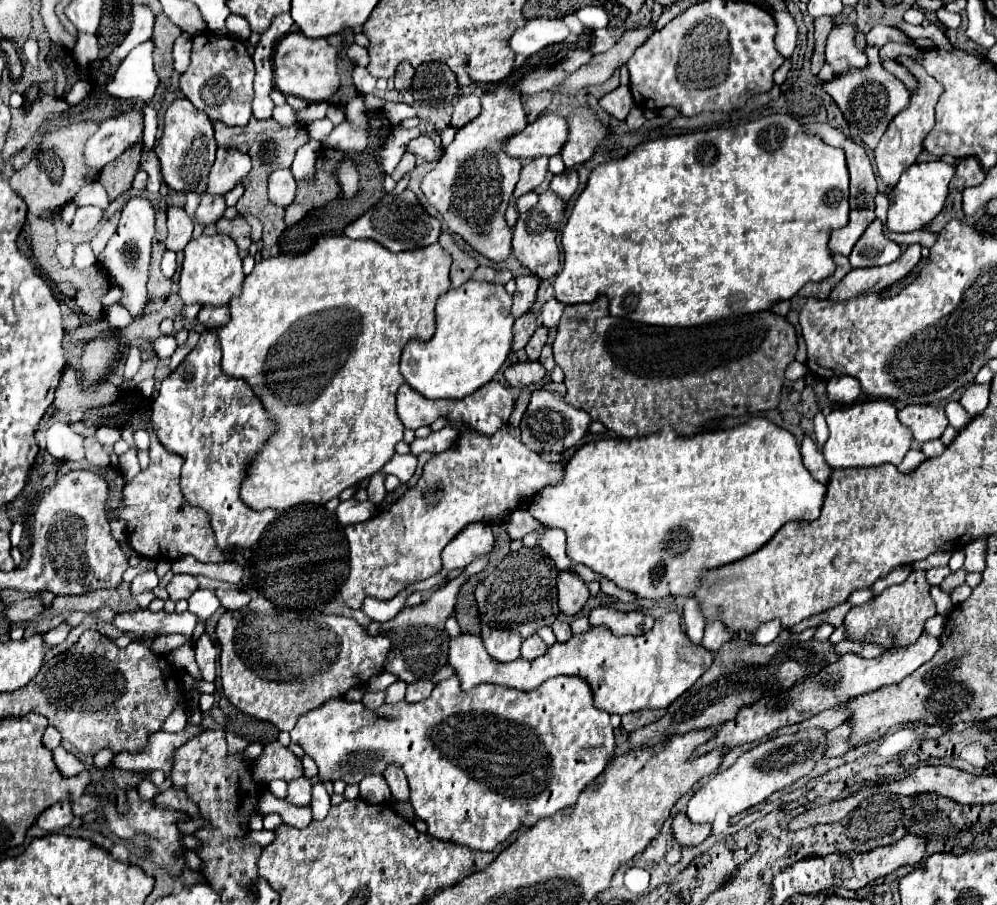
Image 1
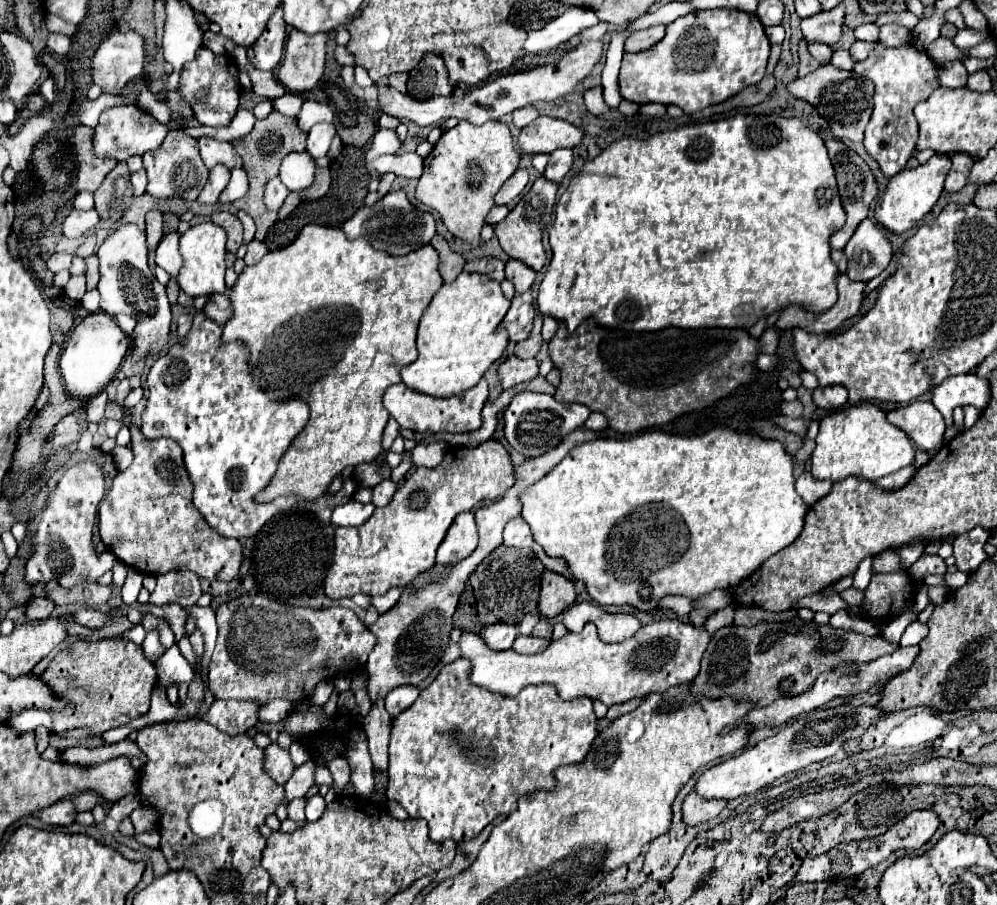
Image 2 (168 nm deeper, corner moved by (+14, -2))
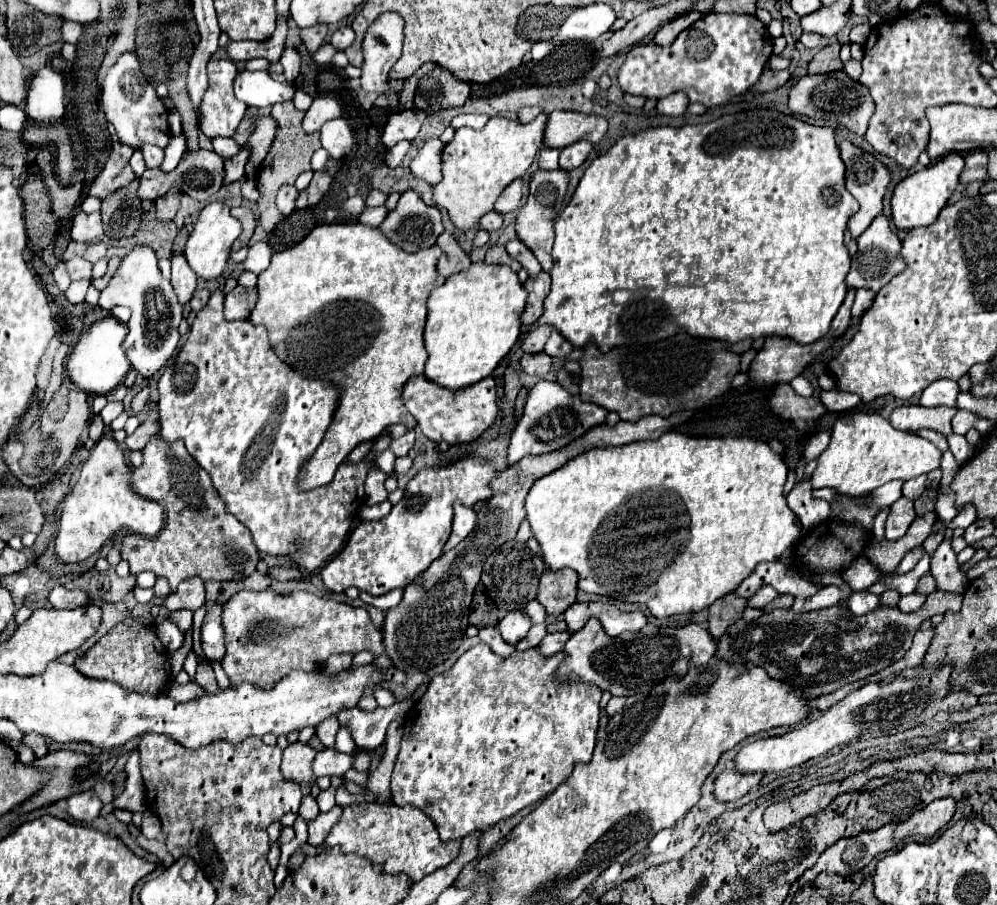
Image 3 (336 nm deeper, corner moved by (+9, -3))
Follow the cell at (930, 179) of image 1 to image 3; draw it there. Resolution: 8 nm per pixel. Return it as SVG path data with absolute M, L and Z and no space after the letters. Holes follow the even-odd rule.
M953 153L953 155L945 155L945 157L937 159L935 163L931 163L923 171L907 175L895 187L893 197L891 197L891 215L893 215L895 227L911 231L911 229L927 227L927 225L935 223L939 211L945 207L947 199L951 197L951 193L955 191L955 187L959 183L961 169L963 169L963 155Z

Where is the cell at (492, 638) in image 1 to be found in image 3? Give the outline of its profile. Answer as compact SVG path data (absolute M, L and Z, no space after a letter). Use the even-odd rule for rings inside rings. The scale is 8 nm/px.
M511 611L497 623L503 641L511 645L521 641L527 635L529 627L531 627L531 619L525 615L525 611Z

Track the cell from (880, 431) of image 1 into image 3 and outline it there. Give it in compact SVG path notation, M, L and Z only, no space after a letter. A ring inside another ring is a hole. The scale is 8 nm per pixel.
M853 411L839 417L831 429L831 441L817 459L817 469L811 475L813 489L831 487L845 495L871 493L887 481L907 481L939 467L941 451L927 439L893 429L893 425L877 413Z

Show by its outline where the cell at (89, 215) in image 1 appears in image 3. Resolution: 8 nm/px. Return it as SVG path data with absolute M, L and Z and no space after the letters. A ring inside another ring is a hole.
M83 211L75 213L71 227L73 241L95 241L101 235L103 235L101 213L83 213Z

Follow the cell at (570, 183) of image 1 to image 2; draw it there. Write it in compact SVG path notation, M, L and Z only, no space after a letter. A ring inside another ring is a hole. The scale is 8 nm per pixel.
M556 150L550 156L544 176L552 182L562 182L562 178L570 172L570 168L572 168L572 150Z

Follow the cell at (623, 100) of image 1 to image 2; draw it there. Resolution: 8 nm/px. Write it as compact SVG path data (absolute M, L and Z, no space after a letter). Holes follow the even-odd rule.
M592 86L586 90L584 94L584 100L586 100L586 108L594 114L594 116L600 116L604 112L608 112L610 108L604 104L604 98L602 98L602 86Z

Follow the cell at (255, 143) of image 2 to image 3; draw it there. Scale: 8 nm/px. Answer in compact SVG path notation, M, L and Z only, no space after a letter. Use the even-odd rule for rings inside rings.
M283 101L283 103L275 103L273 105L273 111L271 115L277 119L279 127L277 127L277 135L275 135L275 141L271 143L269 151L267 151L267 157L263 159L261 167L259 167L259 175L257 175L257 189L259 189L259 199L257 199L257 211L259 211L259 225L271 233L275 229L275 225L279 223L279 209L275 205L275 195L279 191L281 185L285 183L295 183L297 175L301 171L307 171L311 169L309 167L309 161L313 157L313 153L321 147L319 143L319 133L311 133L307 135L303 129L301 129L301 121L303 121L303 111L297 111L293 107L291 101Z

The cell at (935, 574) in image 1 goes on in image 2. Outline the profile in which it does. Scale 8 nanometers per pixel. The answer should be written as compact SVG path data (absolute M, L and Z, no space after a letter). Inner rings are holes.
M922 554L908 570L912 580L922 580L926 574L946 574L946 564L938 554Z

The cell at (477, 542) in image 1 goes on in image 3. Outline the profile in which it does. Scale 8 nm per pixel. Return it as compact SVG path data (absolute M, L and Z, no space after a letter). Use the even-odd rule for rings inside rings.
M457 503L453 517L453 535L449 537L449 543L445 543L445 551L457 547L475 529L475 525L477 525L475 511L469 507L461 507L461 503Z

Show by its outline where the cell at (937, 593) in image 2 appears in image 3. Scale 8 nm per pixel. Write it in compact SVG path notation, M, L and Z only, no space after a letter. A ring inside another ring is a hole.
M935 591L915 613L901 613L897 607L877 607L867 615L853 615L849 609L827 607L811 613L775 609L757 621L735 621L717 641L715 657L729 665L759 665L769 677L787 681L793 689L803 689L805 699L817 699L843 685L867 679L899 661L911 647L917 627L937 613L959 611L963 595Z

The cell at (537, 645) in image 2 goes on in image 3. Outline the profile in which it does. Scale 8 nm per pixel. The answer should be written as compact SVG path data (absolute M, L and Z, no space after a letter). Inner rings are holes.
M563 631L563 633L549 633L541 643L539 643L539 651L541 651L541 655L545 655L545 657L551 657L551 655L555 655L555 653L559 653L561 649L563 649L563 645L567 643L567 639L569 639L569 635L571 635L571 631Z

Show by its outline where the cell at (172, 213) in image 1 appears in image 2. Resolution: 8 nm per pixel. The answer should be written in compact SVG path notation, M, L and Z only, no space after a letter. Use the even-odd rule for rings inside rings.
M166 234L156 248L156 264L164 268L172 280L178 280L178 272L182 266L182 258L178 254L178 234Z

